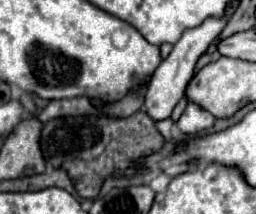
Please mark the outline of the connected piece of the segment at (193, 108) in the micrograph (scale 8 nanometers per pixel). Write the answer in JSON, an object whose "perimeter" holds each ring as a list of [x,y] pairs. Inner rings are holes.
{"perimeter":[[[188,103],[186,111],[182,113],[176,125],[184,135],[198,135],[200,131],[206,131],[214,125],[214,117],[208,111],[202,111],[198,105]]]}

